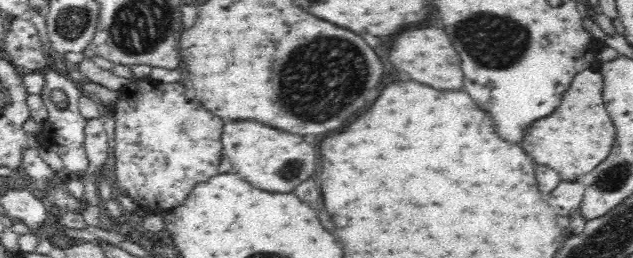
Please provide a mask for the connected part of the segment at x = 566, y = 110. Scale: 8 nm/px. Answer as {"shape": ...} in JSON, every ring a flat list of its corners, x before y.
{"shape":[[597,68,588,69,577,74,572,86,562,98,562,106,542,122,536,122,533,128,526,134,525,142,521,147,534,162,548,164,550,168,558,170,560,181,579,181,589,172,602,164,616,140,616,128,612,124,610,112,606,110,606,104,602,100,605,78]]}

